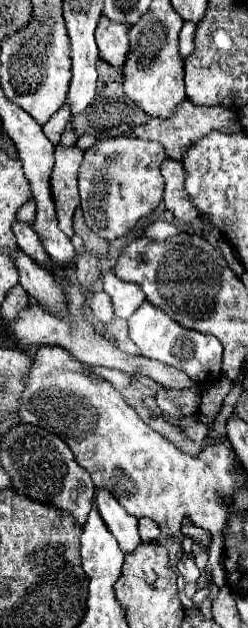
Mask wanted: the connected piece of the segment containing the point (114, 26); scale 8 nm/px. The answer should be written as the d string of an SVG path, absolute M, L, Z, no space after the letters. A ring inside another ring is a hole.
M103 16L95 30L95 40L99 46L99 56L109 66L121 70L129 52L129 26L111 22L107 16Z

